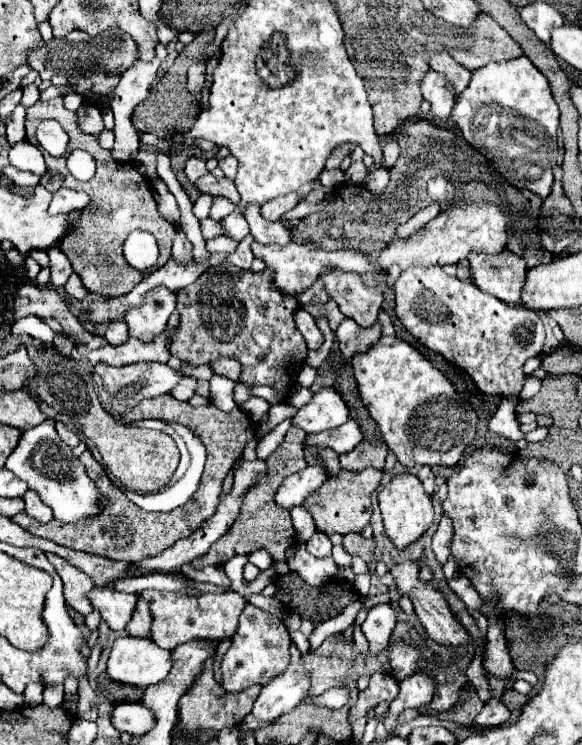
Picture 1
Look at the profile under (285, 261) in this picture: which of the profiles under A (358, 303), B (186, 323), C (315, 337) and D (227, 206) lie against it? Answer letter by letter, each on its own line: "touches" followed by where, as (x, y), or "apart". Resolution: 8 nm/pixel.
A: touches (340, 268)
B: touches (277, 285)
C: apart
D: apart

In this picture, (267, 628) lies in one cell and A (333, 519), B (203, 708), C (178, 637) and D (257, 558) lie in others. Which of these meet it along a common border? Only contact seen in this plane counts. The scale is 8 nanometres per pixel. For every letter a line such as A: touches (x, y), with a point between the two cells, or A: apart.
A: apart
B: touches (239, 691)
C: touches (238, 620)
D: apart

